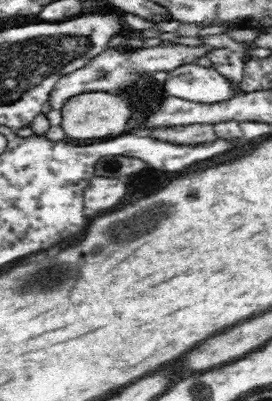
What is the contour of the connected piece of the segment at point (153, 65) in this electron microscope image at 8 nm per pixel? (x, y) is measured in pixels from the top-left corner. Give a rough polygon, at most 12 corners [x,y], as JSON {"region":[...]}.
{"region":[[211,45],[107,47],[61,77],[52,109],[90,92],[123,92],[172,72]]}

